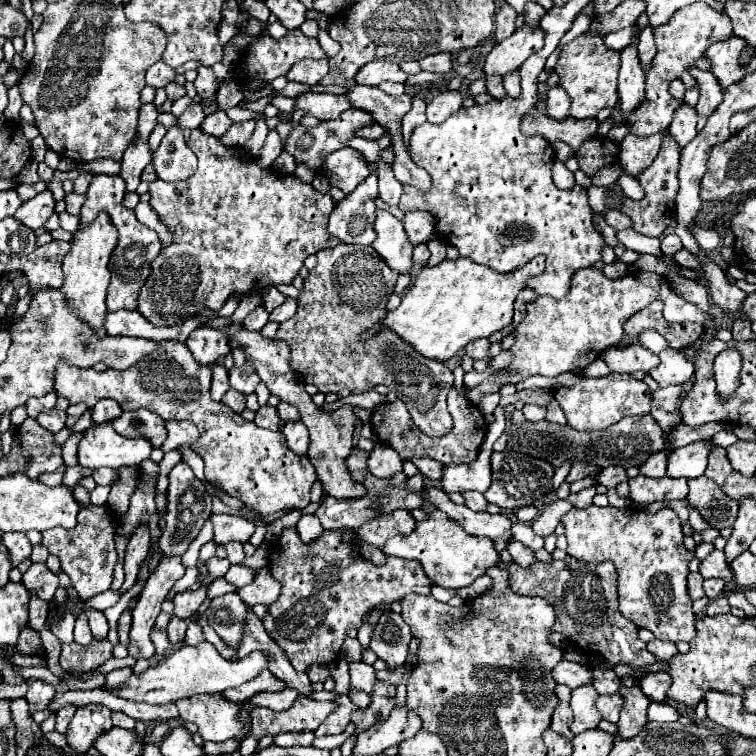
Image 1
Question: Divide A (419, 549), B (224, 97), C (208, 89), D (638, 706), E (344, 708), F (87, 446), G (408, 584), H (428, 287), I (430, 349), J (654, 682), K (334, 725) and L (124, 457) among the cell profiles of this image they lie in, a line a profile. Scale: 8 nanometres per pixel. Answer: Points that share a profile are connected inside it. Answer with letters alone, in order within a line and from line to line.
A
B
C
D
E K
F L
G
H I
J

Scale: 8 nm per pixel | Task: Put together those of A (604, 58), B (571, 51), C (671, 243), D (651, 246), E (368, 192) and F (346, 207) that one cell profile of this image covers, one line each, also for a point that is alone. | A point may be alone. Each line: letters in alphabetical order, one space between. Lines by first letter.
A B
C
D
E F

